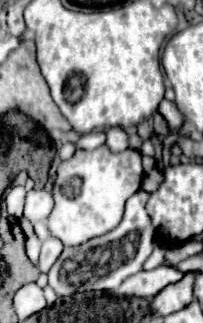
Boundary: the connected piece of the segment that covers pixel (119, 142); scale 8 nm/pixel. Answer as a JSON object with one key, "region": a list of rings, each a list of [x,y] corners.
{"region":[[[108,129],[106,131],[106,145],[112,151],[128,149],[128,133],[124,129]]]}

